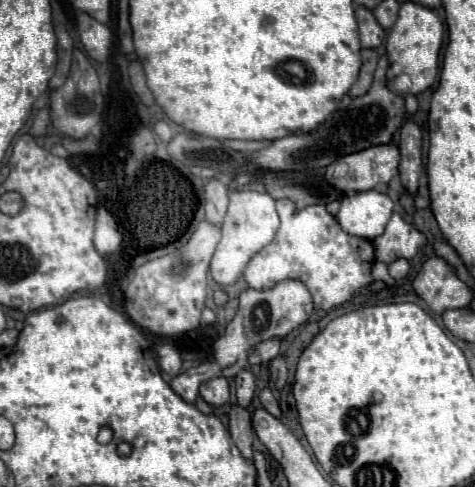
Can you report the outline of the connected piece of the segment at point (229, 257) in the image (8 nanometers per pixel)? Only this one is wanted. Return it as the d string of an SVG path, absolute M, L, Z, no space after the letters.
M237 190L229 194L229 210L223 220L223 236L215 248L215 254L211 258L211 278L219 286L231 286L235 284L249 260L267 246L279 228L279 216L275 210L275 200L257 190Z

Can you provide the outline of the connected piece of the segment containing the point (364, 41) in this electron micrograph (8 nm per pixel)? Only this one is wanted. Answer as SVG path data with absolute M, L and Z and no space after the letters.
M357 6L355 8L355 18L357 18L357 24L359 24L361 48L379 48L383 38L385 38L385 30L379 26L373 12L363 8L363 6Z

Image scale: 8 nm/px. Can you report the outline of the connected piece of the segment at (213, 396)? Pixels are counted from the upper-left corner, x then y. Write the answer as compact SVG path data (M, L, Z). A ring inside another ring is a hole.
M211 378L207 382L201 382L199 394L209 406L219 408L229 400L229 382L225 378Z

